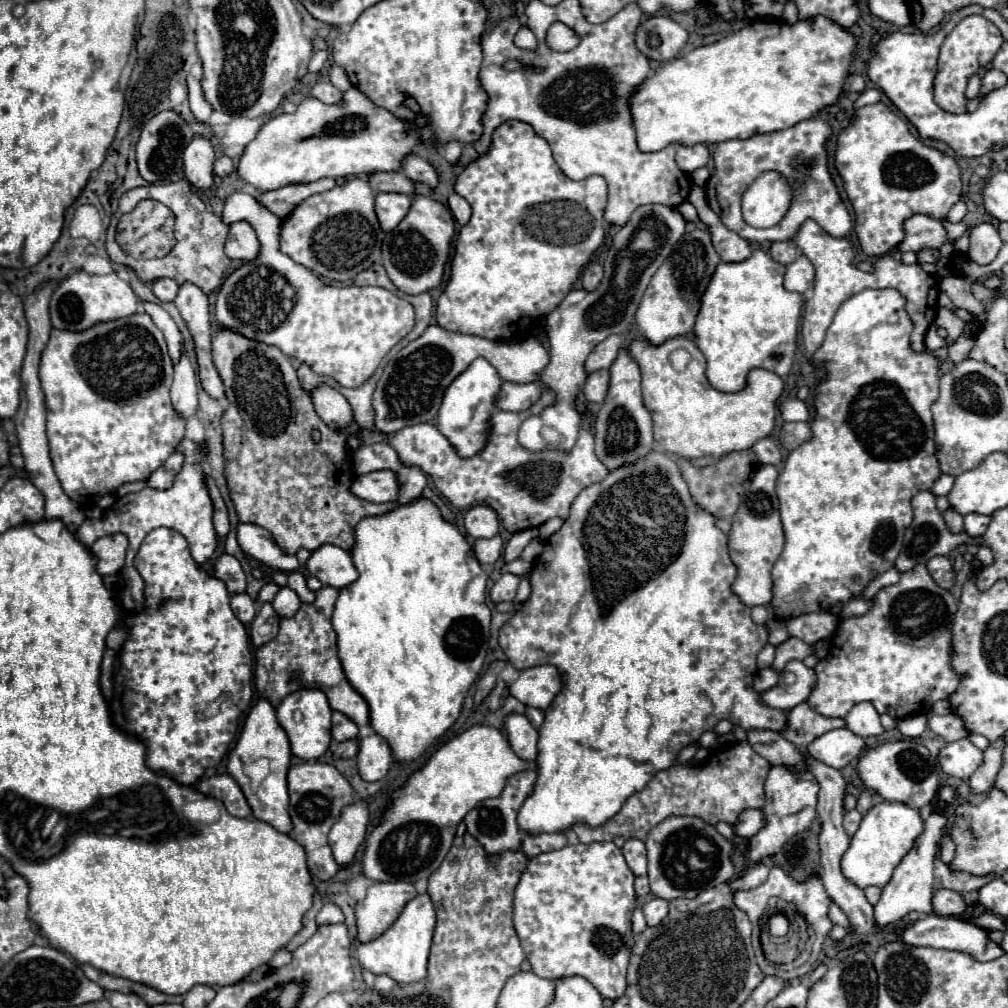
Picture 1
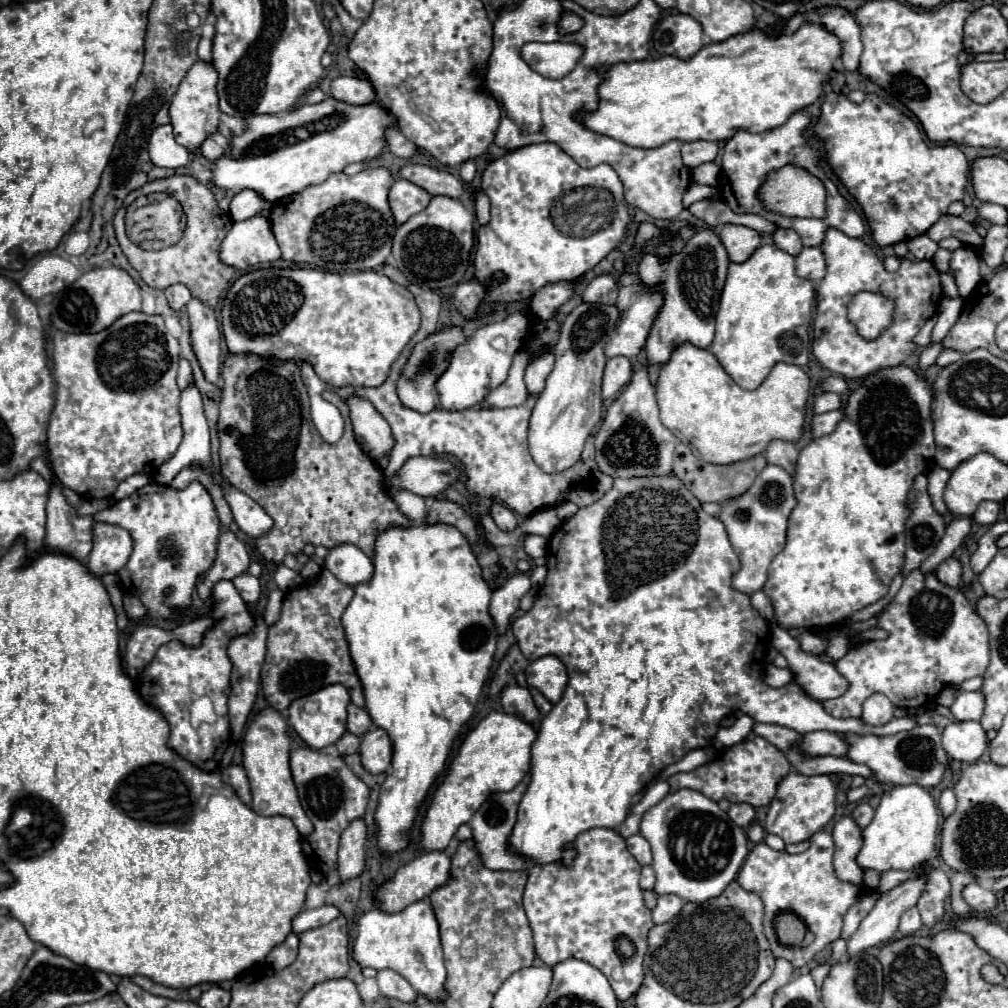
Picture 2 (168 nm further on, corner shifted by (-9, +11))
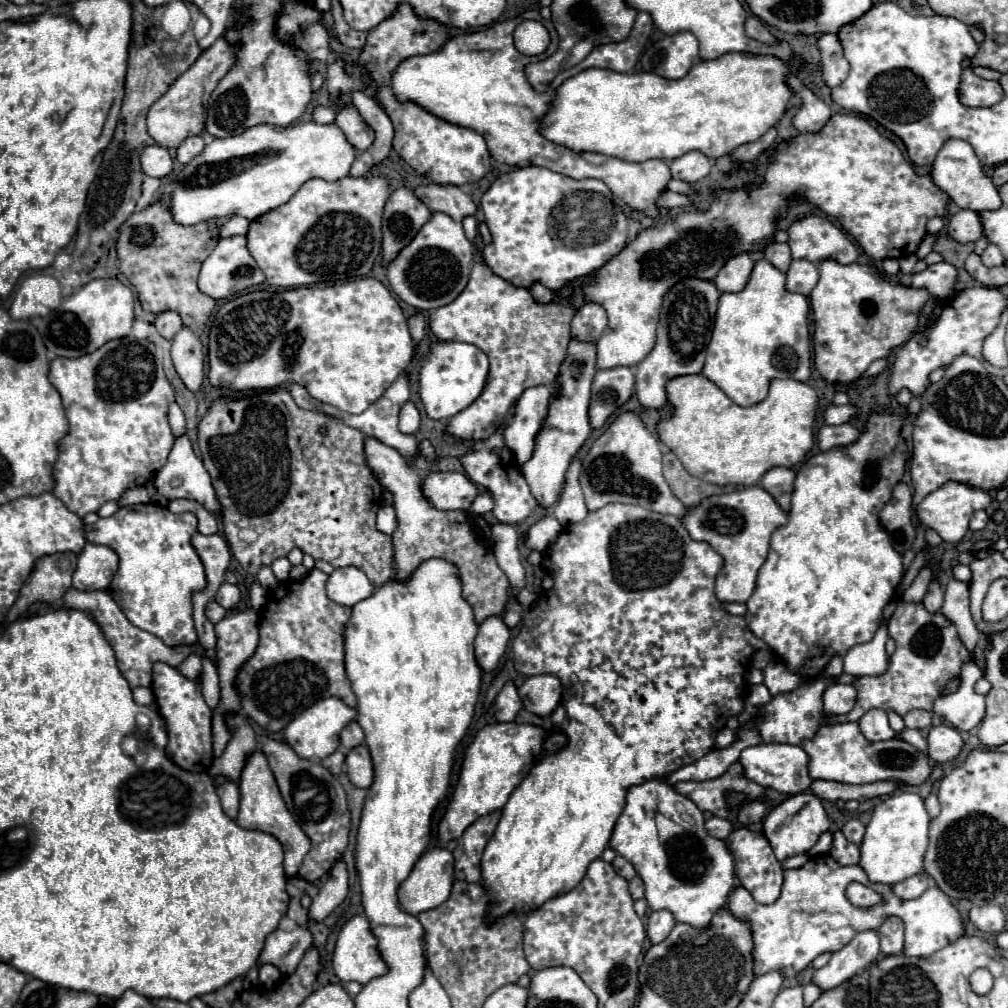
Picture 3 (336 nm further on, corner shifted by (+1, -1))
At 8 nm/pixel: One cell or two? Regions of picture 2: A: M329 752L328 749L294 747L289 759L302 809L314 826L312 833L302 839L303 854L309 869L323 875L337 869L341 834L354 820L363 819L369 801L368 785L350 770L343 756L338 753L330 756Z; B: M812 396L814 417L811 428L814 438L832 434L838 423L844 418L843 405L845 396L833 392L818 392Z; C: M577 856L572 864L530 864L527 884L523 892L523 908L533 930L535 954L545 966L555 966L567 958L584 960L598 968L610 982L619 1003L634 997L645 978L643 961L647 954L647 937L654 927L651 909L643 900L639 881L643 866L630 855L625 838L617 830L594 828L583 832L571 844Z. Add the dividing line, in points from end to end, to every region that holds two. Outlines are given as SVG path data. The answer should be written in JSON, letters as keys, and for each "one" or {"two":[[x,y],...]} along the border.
{"A":"one","B":{"two":[[842,409],[833,409],[814,414]]},"C":"one"}

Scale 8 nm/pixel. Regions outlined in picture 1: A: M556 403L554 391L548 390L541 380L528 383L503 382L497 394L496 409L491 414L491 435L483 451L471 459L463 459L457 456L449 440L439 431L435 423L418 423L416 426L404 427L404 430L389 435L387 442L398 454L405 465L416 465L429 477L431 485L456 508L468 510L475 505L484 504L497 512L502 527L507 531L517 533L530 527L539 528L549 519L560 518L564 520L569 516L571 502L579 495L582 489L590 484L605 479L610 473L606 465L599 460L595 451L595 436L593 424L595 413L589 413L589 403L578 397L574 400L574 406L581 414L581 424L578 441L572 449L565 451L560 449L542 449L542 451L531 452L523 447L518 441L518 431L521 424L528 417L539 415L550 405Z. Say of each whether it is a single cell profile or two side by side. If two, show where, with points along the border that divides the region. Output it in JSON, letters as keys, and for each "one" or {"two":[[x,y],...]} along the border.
{"A":{"two":[[547,389],[526,410],[508,411],[496,408]]}}

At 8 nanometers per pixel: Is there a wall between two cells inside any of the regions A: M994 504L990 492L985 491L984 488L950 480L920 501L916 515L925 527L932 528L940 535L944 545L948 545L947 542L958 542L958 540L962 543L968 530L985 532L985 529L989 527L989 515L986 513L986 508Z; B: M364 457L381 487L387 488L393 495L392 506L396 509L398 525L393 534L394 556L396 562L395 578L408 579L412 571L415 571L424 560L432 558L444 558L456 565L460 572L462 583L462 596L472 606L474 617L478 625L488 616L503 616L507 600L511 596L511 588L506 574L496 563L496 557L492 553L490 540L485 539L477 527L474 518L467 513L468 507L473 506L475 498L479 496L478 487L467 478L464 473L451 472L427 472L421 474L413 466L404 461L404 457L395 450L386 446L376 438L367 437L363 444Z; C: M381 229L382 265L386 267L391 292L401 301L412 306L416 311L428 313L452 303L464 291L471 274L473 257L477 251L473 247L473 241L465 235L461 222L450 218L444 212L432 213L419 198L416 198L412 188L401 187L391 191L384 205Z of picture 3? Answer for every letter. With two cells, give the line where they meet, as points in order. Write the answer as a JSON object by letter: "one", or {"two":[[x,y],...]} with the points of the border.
{"A":{"two":[[985,511],[977,509],[971,515],[968,522],[969,529]]},"B":{"two":[[422,474],[420,482],[421,492],[434,507],[441,510],[462,509],[466,511]]},"C":{"two":[[432,213],[411,239],[384,266]]}}

